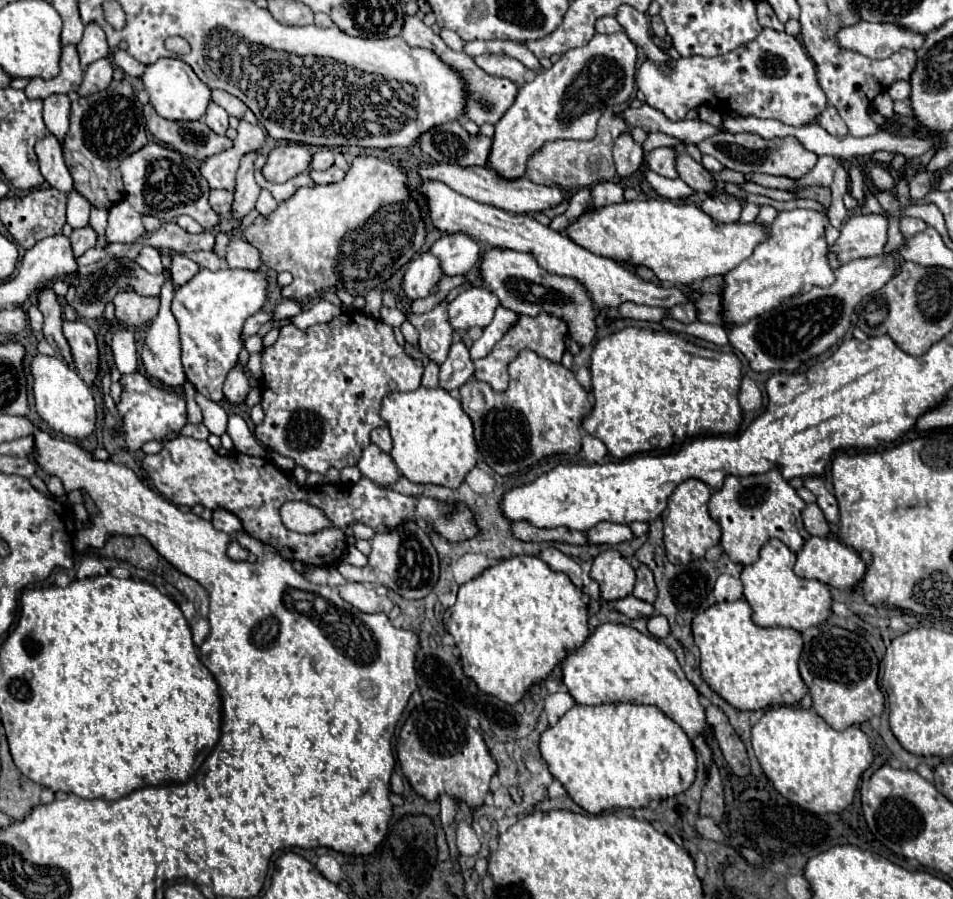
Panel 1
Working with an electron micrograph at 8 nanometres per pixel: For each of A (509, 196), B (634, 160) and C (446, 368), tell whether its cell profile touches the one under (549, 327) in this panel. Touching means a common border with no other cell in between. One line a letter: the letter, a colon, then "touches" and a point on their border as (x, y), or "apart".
A: apart
B: apart
C: touches (474, 367)

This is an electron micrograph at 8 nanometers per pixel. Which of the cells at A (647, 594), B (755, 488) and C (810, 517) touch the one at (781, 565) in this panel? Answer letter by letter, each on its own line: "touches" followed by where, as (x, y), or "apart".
A: apart
B: touches (765, 543)
C: apart

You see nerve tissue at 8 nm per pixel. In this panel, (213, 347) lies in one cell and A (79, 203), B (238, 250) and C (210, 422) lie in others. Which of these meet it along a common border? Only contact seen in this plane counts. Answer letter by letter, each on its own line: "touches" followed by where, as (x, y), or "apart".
A: apart
B: touches (240, 268)
C: touches (207, 397)

